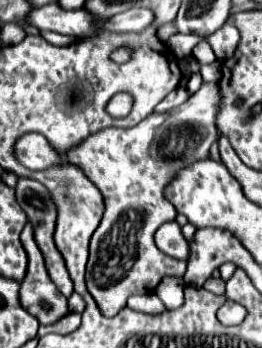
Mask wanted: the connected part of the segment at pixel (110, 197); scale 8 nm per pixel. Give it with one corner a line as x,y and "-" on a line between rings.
205,82
185,104
179,108
165,112
165,114
151,114
143,122
139,122
133,128
109,128
101,130
93,136
89,136
81,146
75,150
69,150
63,160
73,162
83,168
83,172
95,182
95,186
101,190
105,198
105,214
91,238
91,250
89,250
89,262
87,262
87,290
95,298
99,310
105,316
115,316
119,310
125,308
127,298
133,294
149,294
155,290
155,286
165,276
177,276
183,278
187,270
187,262
171,258
163,254
155,242
153,234
157,228
165,222
175,220
177,210
171,206
171,202
165,198
165,188
171,178
175,178
175,170
183,170
183,166
189,166
191,162
199,162
209,156
209,148
213,142
217,142
219,128
217,128
217,114
221,110
221,90
215,82

